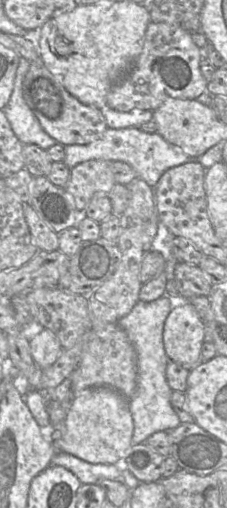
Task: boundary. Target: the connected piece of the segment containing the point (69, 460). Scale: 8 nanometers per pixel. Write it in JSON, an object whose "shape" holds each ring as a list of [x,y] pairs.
{"shape":[[[58,451],[50,466],[61,466],[72,472],[81,484],[96,484],[100,479],[121,480],[121,467],[110,464],[92,464],[68,453]]]}

